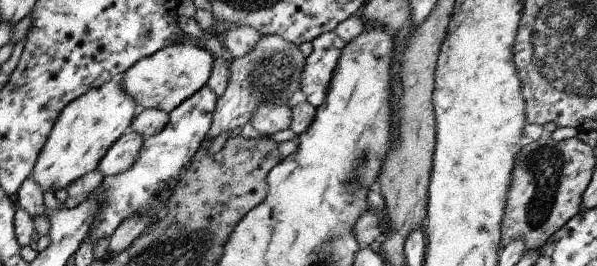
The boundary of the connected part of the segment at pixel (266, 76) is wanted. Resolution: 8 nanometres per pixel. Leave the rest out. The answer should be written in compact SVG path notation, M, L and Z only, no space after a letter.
M268 33L261 36L260 41L248 55L236 58L231 63L227 88L218 99L218 107L215 109L211 129L206 137L211 140L211 144L222 131L226 133L228 130L239 130L249 123L262 105L272 105L274 110L288 104L292 94L300 90L299 81L305 64L304 55L300 51L286 51L282 45L284 45L282 37Z

